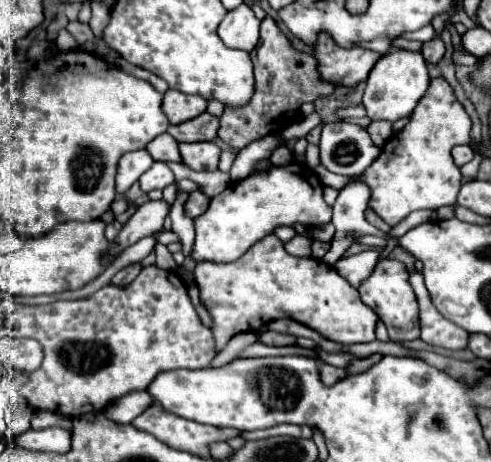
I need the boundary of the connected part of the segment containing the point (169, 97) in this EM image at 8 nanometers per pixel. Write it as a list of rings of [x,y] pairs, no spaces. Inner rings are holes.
[[[167,90],[163,96],[163,112],[171,124],[187,122],[207,110],[207,100],[201,96],[187,96],[179,90]]]

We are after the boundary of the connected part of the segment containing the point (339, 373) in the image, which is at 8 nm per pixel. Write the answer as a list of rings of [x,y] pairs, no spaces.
[[[323,364],[323,366],[319,366],[319,376],[321,376],[321,382],[323,382],[325,386],[333,386],[335,382],[343,380],[347,374],[345,374],[343,368],[335,368],[335,366]]]

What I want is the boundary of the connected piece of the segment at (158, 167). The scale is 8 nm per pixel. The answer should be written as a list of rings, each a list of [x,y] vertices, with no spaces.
[[[153,162],[153,166],[145,174],[141,174],[141,178],[139,178],[143,192],[149,192],[153,188],[163,190],[167,184],[173,184],[173,182],[175,182],[175,176],[165,162]]]

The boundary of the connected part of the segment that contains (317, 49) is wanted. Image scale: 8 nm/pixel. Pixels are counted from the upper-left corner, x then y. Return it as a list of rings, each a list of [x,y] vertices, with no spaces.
[[[321,34],[317,46],[313,46],[313,58],[317,60],[321,80],[335,86],[355,88],[359,82],[367,80],[379,54],[365,48],[341,48],[329,34]]]

